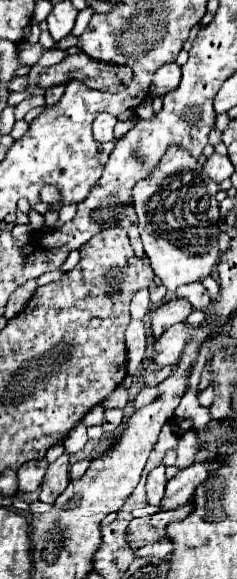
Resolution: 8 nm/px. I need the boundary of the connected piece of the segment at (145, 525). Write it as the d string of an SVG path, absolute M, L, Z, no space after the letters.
M192 502L176 508L158 512L146 518L134 518L128 526L128 544L134 548L136 556L156 556L166 558L172 552L172 542L168 542L166 526L168 522L178 522L192 512Z

